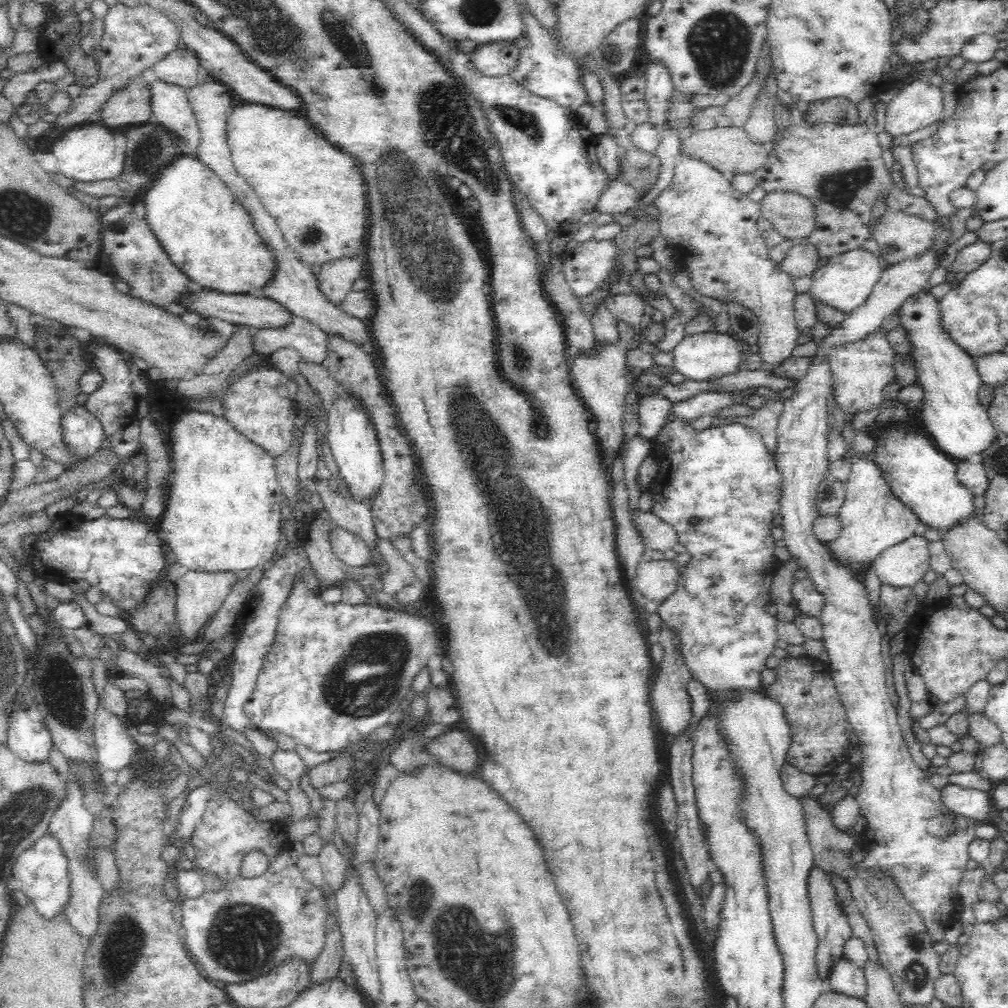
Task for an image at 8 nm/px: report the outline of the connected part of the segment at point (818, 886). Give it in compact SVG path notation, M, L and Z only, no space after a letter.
M816 864L808 872L806 889L808 889L808 901L810 901L812 927L814 928L814 933L816 933L816 937L818 937L814 953L816 976L821 982L828 985L832 968L836 966L838 960L842 960L843 946L846 940L852 937L852 930L849 920L839 904L837 904L836 892L830 875L822 868L816 866Z

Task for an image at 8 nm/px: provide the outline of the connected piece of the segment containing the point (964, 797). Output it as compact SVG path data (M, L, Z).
M946 784L941 789L941 799L946 808L958 818L970 817L980 823L993 823L988 794L978 790L970 790L957 784Z

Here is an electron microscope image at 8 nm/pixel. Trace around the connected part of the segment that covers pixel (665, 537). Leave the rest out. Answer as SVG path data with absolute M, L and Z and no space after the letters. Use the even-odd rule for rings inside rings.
M635 510L631 518L634 526L640 526L644 548L656 549L662 552L678 543L678 532L674 526L665 522L654 511L643 512Z

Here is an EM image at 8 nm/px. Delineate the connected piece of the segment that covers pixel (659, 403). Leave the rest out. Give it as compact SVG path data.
M658 392L644 395L639 402L638 436L652 442L671 418L673 403Z

